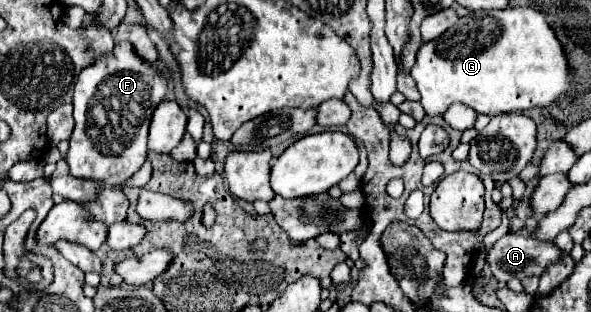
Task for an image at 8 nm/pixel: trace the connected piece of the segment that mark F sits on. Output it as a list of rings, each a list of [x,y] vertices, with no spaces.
[[[121,42],[115,44],[109,54],[101,54],[89,64],[85,70],[81,70],[77,84],[75,84],[75,96],[73,96],[73,116],[75,116],[75,130],[69,140],[69,152],[62,155],[54,147],[49,148],[44,154],[44,160],[47,163],[56,164],[59,160],[67,160],[71,174],[79,178],[93,178],[101,180],[101,194],[95,202],[87,202],[87,212],[93,220],[101,220],[107,226],[113,222],[119,222],[125,218],[129,200],[125,198],[123,190],[117,188],[117,184],[123,184],[127,178],[131,178],[145,162],[147,156],[147,134],[149,134],[149,122],[153,116],[153,110],[159,106],[159,102],[165,100],[167,94],[167,78],[163,72],[159,72],[155,66],[145,62],[133,46]]]

